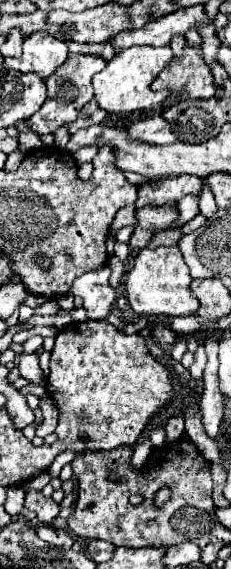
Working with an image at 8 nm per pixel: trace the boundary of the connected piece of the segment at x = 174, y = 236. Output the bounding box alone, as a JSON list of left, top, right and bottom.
[147,228,181,248]

